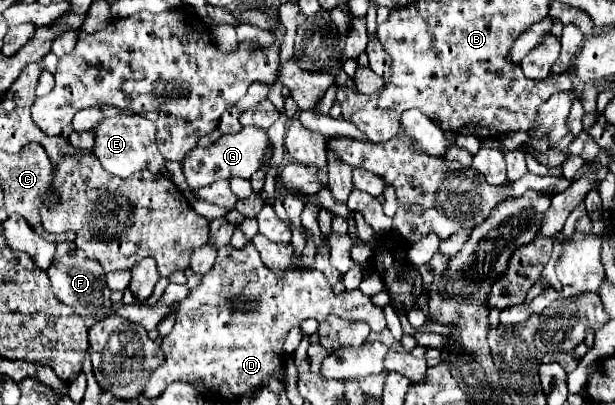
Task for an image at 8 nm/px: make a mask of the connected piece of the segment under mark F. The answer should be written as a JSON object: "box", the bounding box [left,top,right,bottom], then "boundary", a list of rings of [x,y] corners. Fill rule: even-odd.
{"box":[46,241,110,327],"boundary":[[[62,241],[56,245],[56,257],[50,265],[50,269],[46,271],[50,281],[52,281],[52,289],[54,295],[70,305],[72,309],[76,309],[76,313],[80,313],[80,317],[84,317],[86,325],[90,327],[92,323],[100,321],[100,317],[110,315],[108,307],[110,307],[110,291],[106,287],[104,275],[100,269],[96,269],[96,263],[92,263],[90,259],[84,257],[84,253],[74,245],[74,241]]]}

